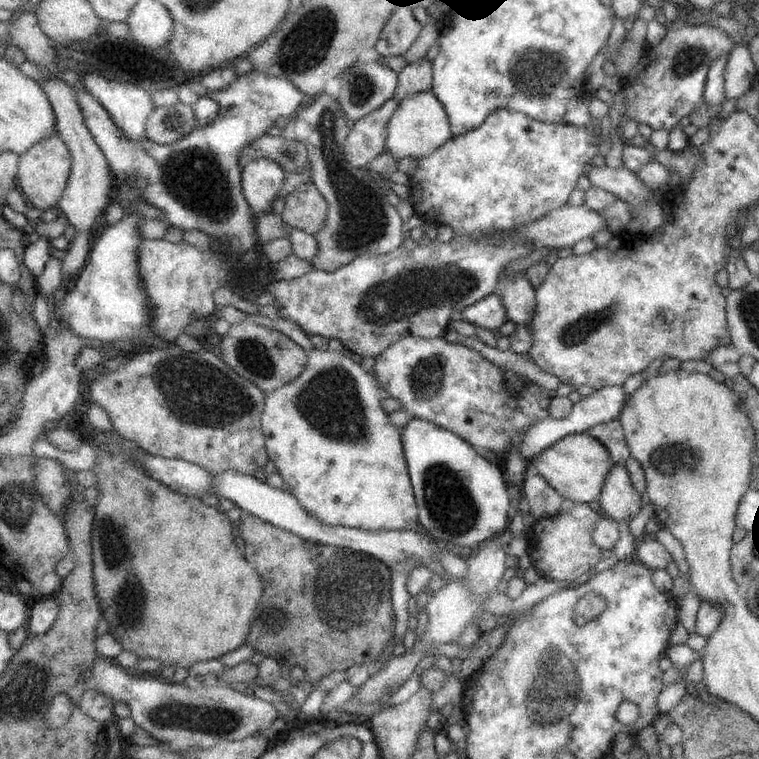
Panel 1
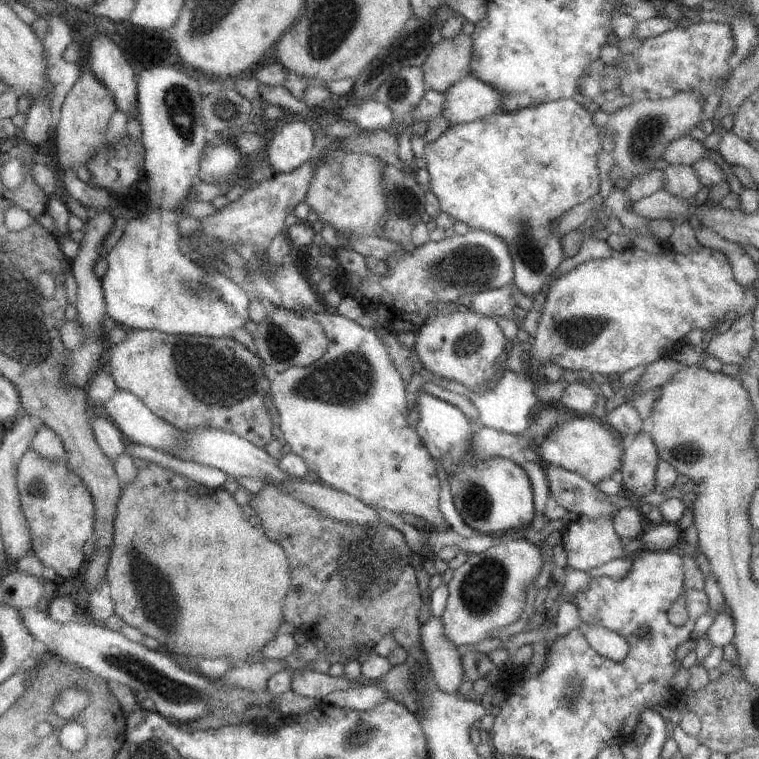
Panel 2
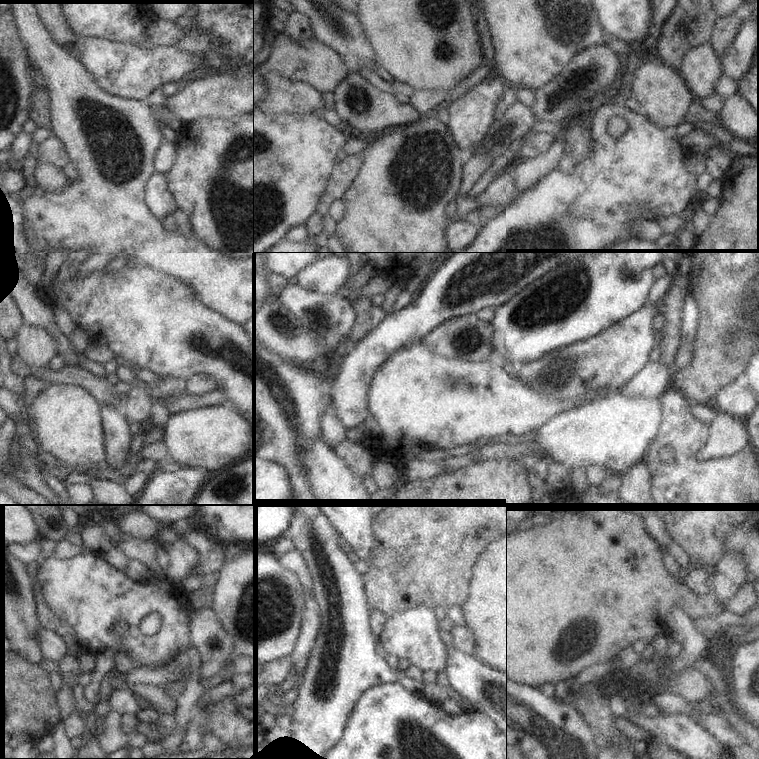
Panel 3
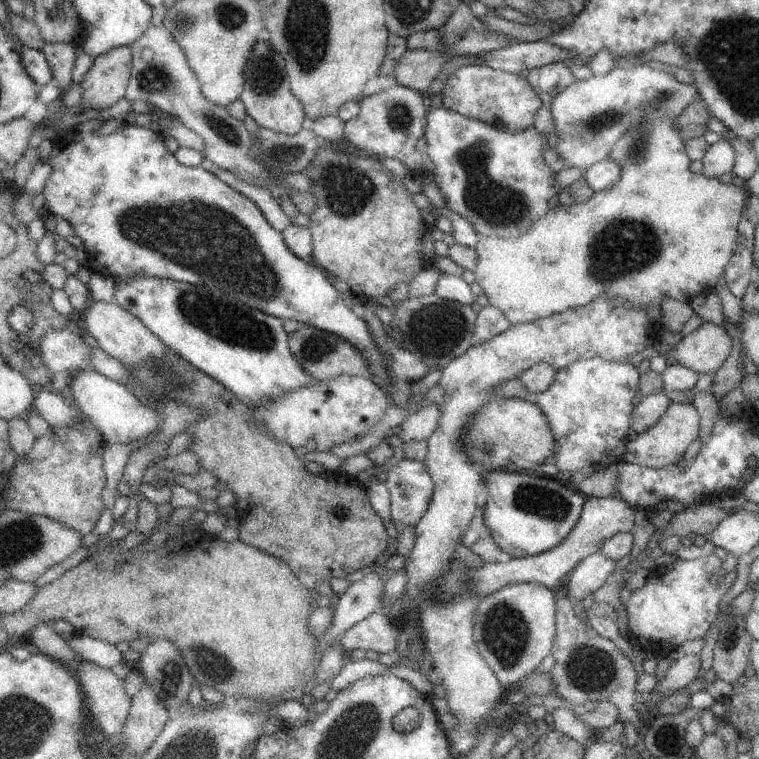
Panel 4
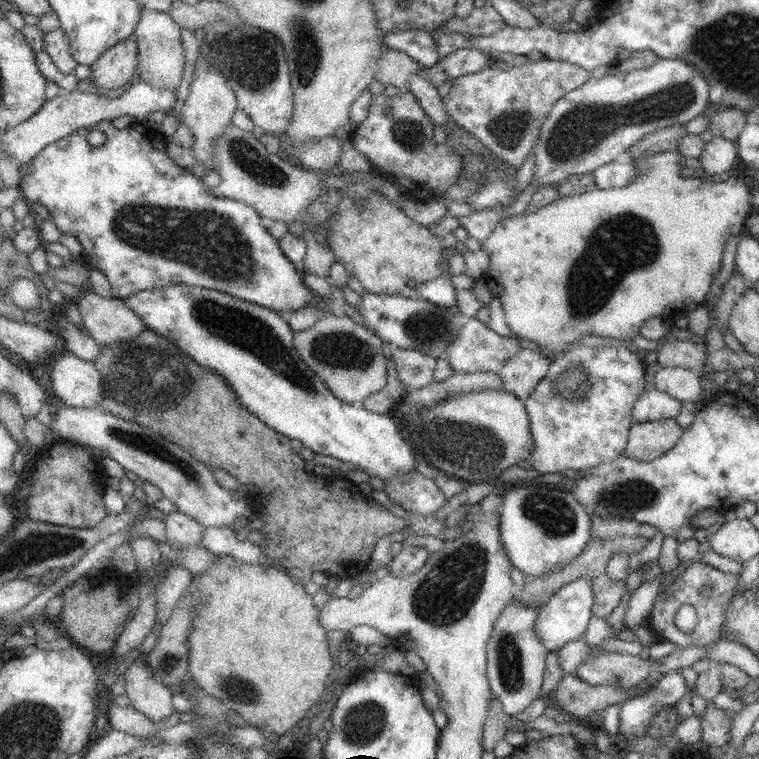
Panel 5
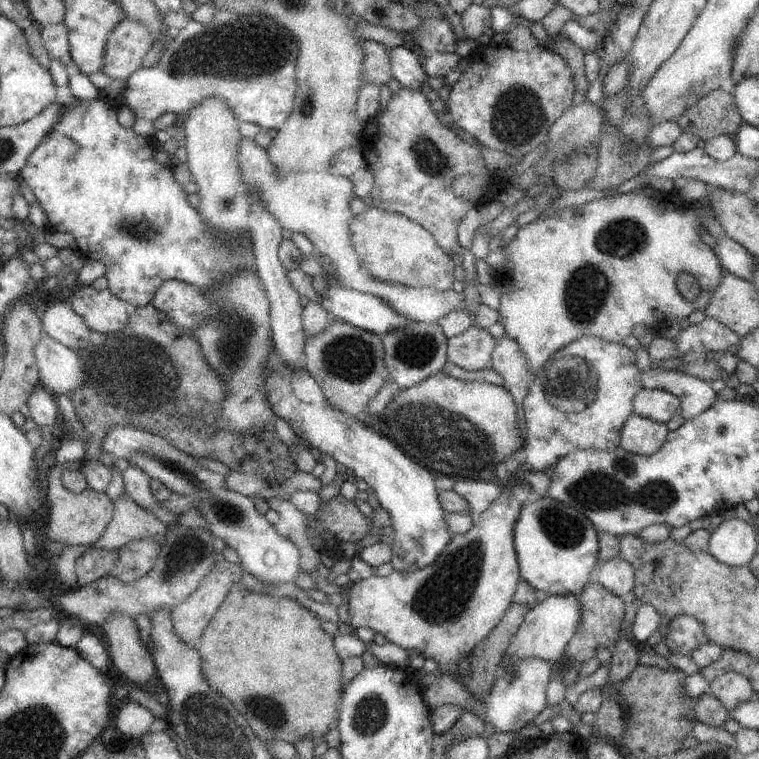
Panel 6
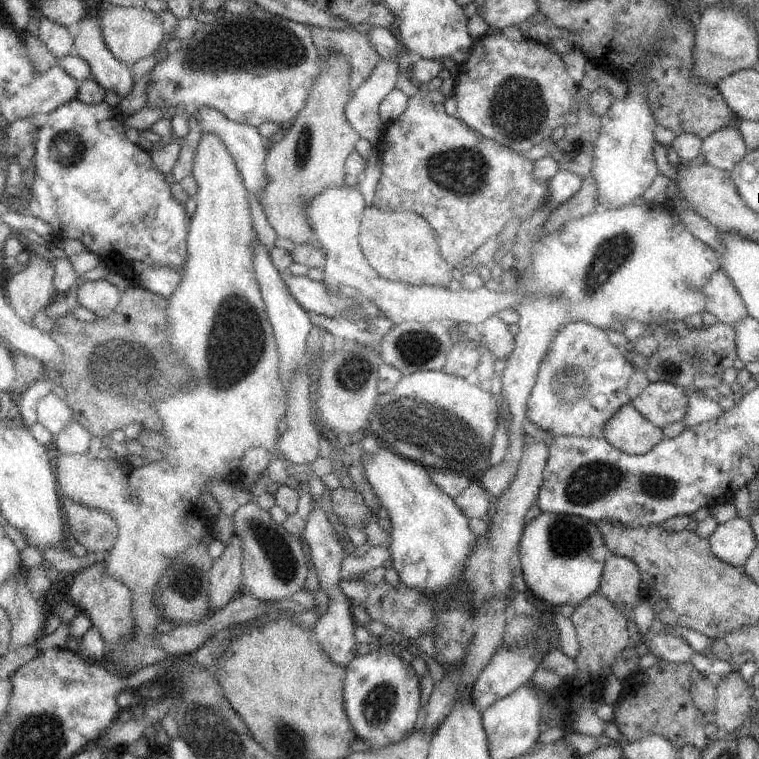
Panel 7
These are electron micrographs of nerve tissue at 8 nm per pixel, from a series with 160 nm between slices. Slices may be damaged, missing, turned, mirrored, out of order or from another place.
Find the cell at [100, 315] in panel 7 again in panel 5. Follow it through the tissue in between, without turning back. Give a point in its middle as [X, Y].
[110, 321]

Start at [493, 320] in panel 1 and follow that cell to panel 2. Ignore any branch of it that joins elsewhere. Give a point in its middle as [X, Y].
[499, 303]

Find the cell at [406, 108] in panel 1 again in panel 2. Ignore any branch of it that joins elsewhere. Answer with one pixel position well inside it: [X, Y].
[471, 99]

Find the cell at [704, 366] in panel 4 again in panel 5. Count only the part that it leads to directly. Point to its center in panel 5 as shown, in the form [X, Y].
[690, 355]

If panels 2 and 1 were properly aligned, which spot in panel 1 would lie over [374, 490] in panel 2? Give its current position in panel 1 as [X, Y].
[348, 508]

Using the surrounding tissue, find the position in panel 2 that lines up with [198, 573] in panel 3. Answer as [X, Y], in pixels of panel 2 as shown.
[564, 575]

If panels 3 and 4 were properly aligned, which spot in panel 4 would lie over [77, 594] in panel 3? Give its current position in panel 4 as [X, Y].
[685, 596]

